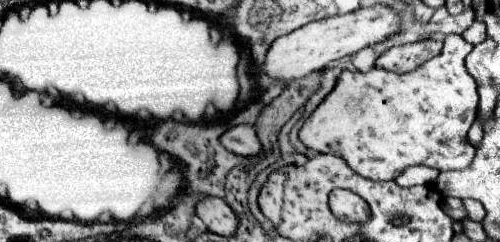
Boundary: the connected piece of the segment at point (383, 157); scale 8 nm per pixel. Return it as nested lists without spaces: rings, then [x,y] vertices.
[[[452,33],[444,37],[440,55],[428,59],[408,73],[394,73],[382,67],[372,67],[370,71],[342,69],[334,89],[302,125],[300,141],[318,153],[332,153],[342,157],[358,175],[374,181],[396,179],[410,165],[426,165],[438,171],[468,167],[476,149],[466,145],[464,139],[478,113],[478,85],[464,65],[464,57],[470,51],[472,45],[460,35]]]

